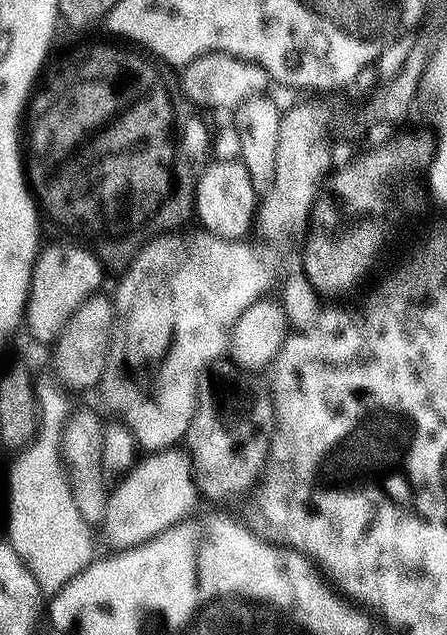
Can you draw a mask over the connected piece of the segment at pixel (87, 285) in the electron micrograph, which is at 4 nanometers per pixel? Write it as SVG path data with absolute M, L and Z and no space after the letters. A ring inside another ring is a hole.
M53 242L36 251L33 260L33 291L29 324L34 335L51 340L59 332L61 325L81 301L98 289L101 270L97 267L98 259L88 249L77 244ZM73 245L73 246L68 246ZM81 249L81 250L80 250Z

